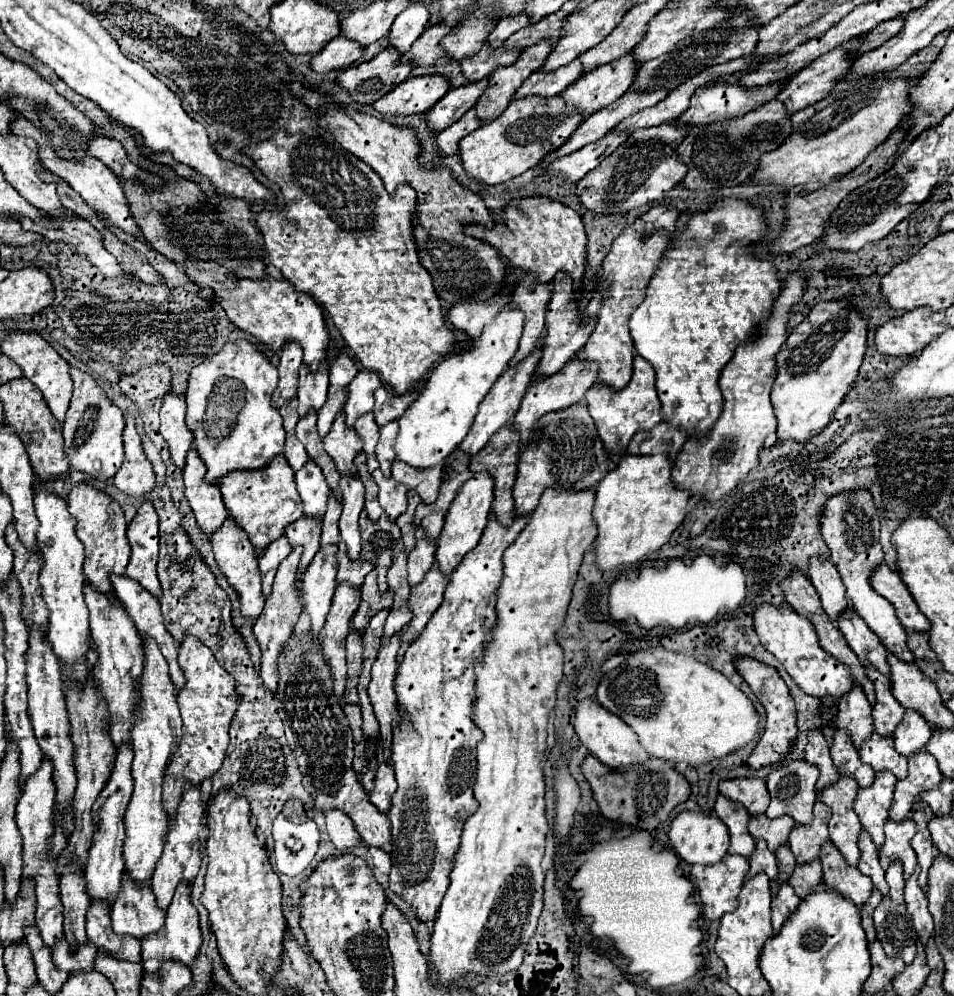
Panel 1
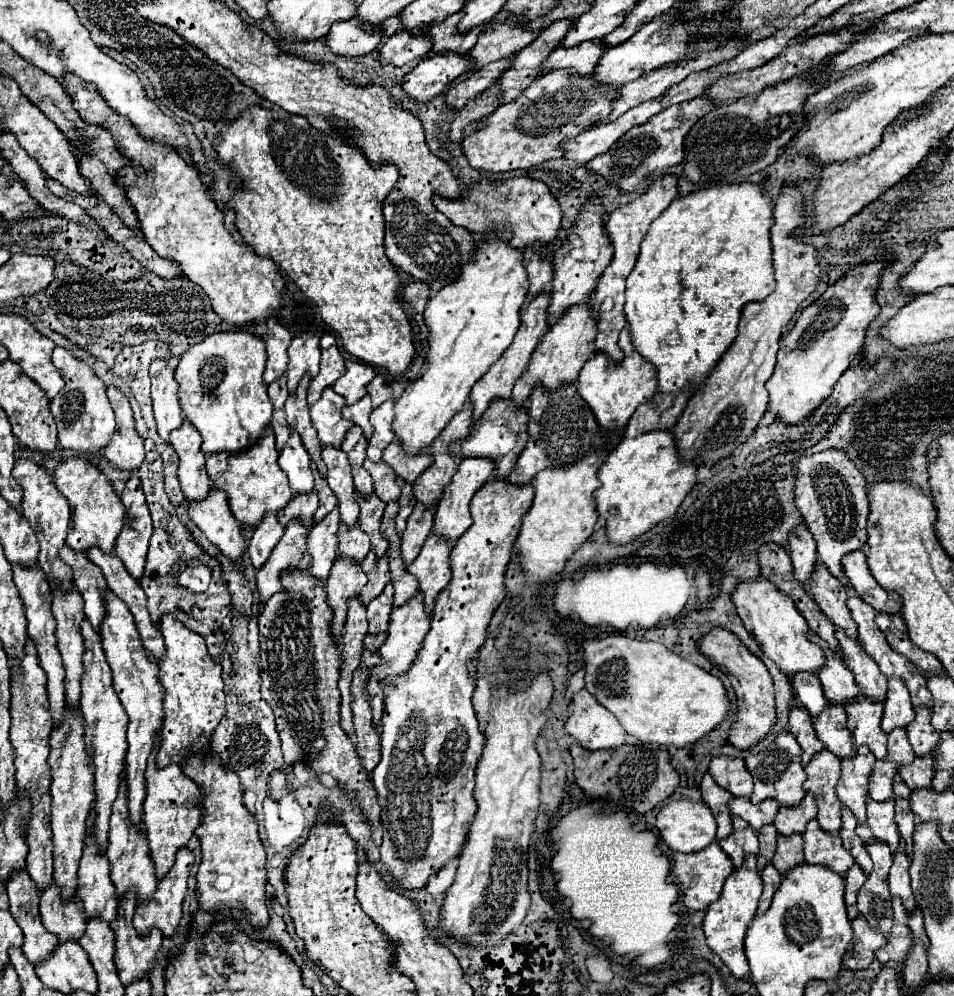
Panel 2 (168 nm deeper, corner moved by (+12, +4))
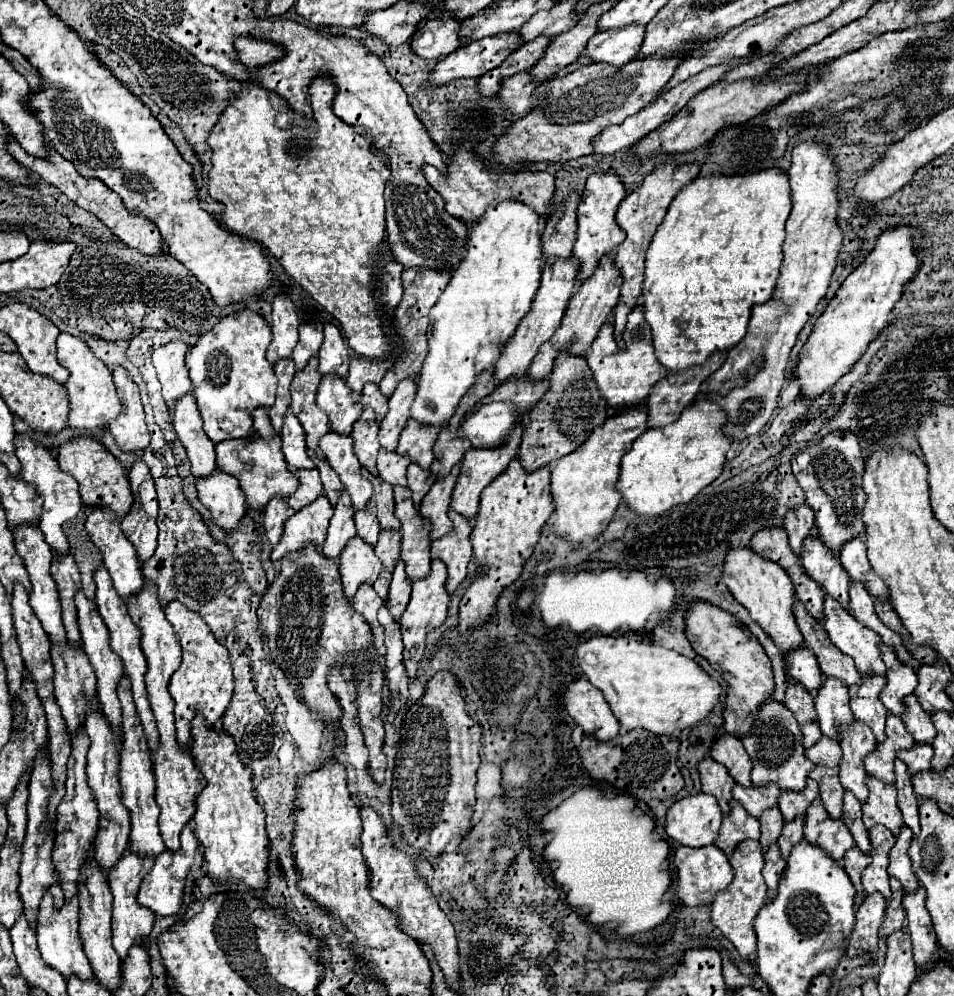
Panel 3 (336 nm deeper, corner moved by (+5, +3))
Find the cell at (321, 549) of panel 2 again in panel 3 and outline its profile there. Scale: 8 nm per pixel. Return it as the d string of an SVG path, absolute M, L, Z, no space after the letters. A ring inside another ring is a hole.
M342 490L342 496L338 498L336 506L334 506L334 516L330 520L330 528L328 528L328 536L322 544L322 554L326 558L338 558L340 552L344 550L346 542L356 536L356 528L354 528L354 508L350 502L350 496L346 490Z

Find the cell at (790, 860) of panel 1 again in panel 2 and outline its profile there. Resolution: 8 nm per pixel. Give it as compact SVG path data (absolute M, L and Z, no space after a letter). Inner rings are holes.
M765 825L765 827L759 829L757 835L759 835L759 843L761 843L759 855L757 855L757 871L761 873L765 869L765 865L771 863L771 859L773 859L773 853L777 849L779 833L777 833L775 825Z

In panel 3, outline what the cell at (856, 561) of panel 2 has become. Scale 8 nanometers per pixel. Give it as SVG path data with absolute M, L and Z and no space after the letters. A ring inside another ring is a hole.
M854 538L846 542L840 550L840 562L844 570L850 574L850 578L862 580L868 588L868 592L876 598L888 598L888 588L884 580L872 570L868 558L866 558L866 544L860 538Z

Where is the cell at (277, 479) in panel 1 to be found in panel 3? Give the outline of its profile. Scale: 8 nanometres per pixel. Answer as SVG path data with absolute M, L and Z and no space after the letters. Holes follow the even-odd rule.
M256 408L254 414L254 432L256 434L274 434L272 438L246 438L246 440L224 440L216 444L216 466L220 466L224 472L236 476L240 480L242 492L246 494L246 504L254 510L262 510L270 498L274 496L290 496L298 488L296 476L288 470L282 446L276 442L276 432L270 424L270 418L266 414L266 408Z

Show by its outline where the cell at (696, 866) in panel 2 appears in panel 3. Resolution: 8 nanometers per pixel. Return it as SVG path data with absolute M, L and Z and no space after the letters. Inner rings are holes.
M678 846L674 852L674 866L678 868L678 884L676 884L676 894L678 898L686 904L686 906L702 906L702 904L710 904L714 900L714 896L724 890L734 874L732 874L732 866L728 862L728 856L716 848L716 846L704 846L704 848L686 848L686 846Z

